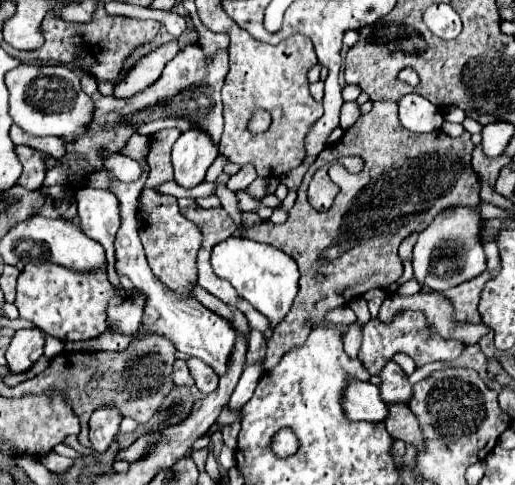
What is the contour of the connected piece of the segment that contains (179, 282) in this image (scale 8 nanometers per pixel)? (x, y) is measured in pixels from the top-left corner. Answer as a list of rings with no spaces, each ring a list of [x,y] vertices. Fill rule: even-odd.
[[[151,188],[143,190],[141,206],[139,206],[139,236],[143,240],[143,248],[149,260],[151,270],[155,276],[175,290],[177,294],[191,296],[193,286],[197,286],[197,270],[195,270],[195,258],[199,252],[199,246],[203,242],[199,226],[189,222],[177,206],[175,196],[163,196]]]

